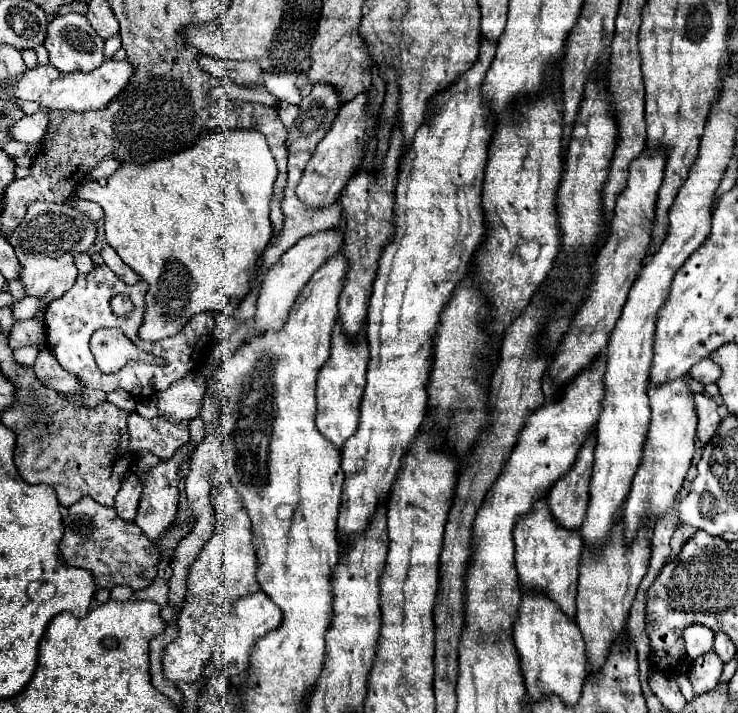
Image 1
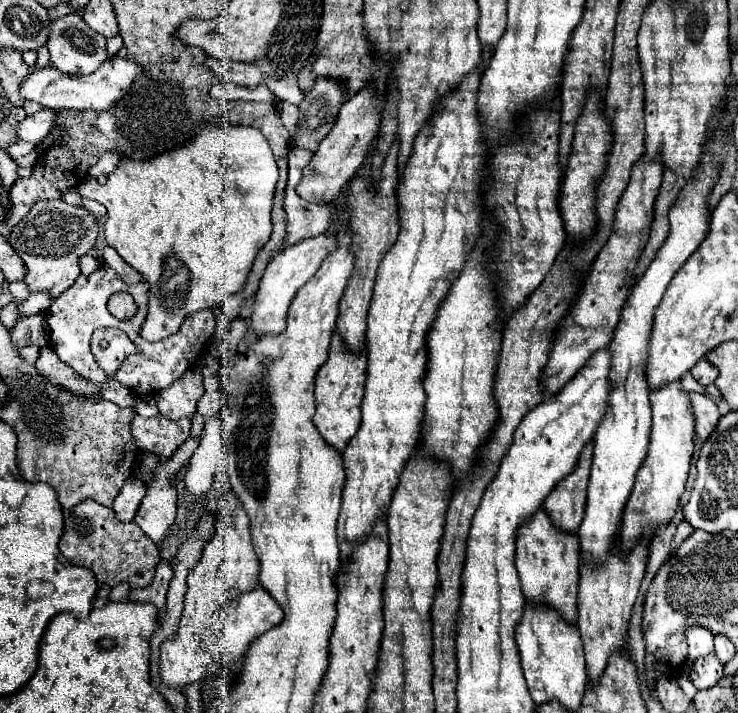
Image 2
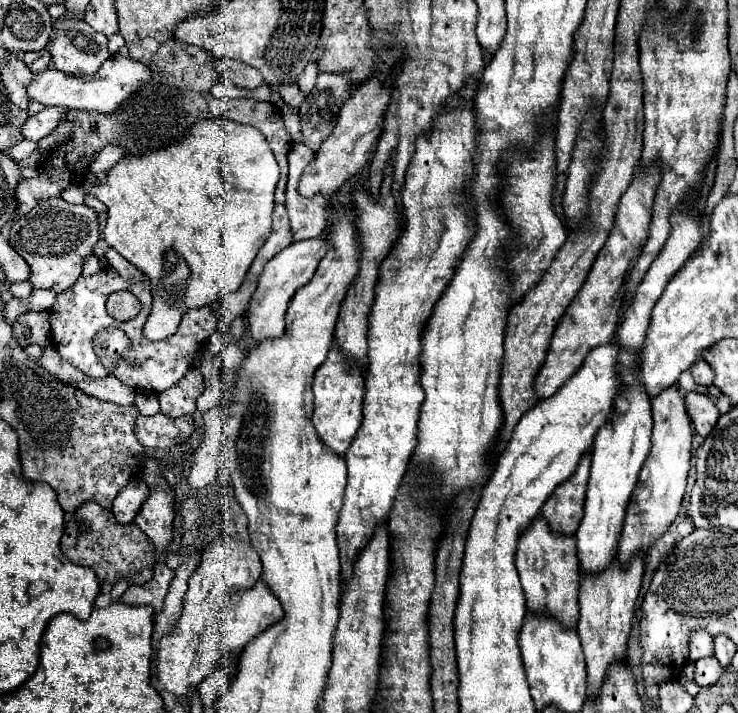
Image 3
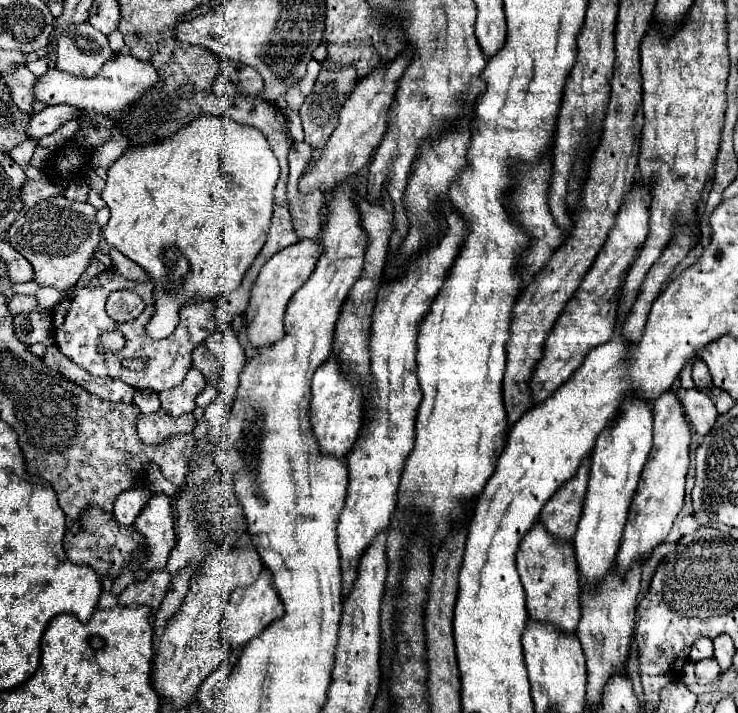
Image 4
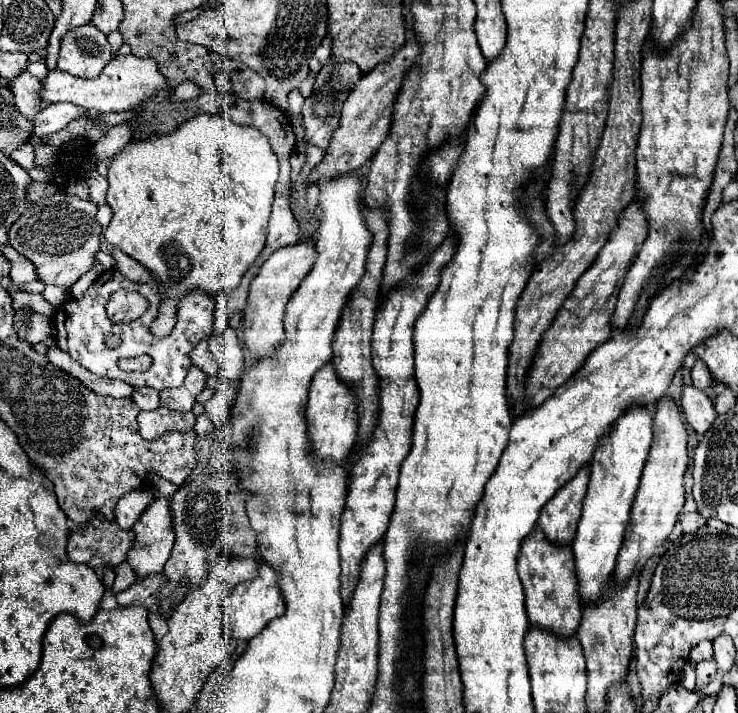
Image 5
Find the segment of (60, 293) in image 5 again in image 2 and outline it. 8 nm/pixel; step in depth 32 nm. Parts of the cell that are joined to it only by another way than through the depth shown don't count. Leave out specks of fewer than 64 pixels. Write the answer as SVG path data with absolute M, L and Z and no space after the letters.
M30 294L24 302L18 304L18 318L40 314L50 306L50 302L52 298L48 298L48 294Z

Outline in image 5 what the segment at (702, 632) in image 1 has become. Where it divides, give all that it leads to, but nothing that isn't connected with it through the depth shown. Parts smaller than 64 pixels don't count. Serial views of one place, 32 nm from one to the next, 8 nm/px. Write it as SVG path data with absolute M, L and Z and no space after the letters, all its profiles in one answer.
M702 640L692 648L690 660L692 662L700 662L700 660L708 660L708 658L712 658L712 642L710 640Z

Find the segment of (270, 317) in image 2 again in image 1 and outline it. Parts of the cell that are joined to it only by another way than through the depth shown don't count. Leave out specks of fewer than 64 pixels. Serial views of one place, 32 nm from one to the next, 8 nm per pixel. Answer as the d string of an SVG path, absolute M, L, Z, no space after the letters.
M322 230L322 232L314 232L308 234L304 238L300 238L290 250L284 252L284 256L280 258L278 264L272 266L272 270L266 274L260 296L258 296L258 304L256 304L256 328L260 332L266 330L280 330L284 326L284 320L288 318L290 308L294 306L298 294L302 292L302 288L310 282L312 274L328 260L332 258L342 246L342 232L340 230Z

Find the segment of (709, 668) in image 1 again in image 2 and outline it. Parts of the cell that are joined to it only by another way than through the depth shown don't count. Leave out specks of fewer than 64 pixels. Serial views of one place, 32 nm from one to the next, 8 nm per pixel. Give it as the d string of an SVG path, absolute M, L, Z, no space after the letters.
M708 654L708 656L692 662L690 680L698 690L708 690L708 688L716 686L716 682L720 678L722 678L722 664L716 658L716 654Z

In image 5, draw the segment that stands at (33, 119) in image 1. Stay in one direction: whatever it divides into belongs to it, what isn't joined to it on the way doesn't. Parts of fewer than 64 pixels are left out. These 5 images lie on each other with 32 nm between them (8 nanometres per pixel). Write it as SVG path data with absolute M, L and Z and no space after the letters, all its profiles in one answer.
M52 104L44 110L40 110L32 122L32 136L46 136L52 132L58 132L68 122L84 116L84 110L80 106L72 104Z

